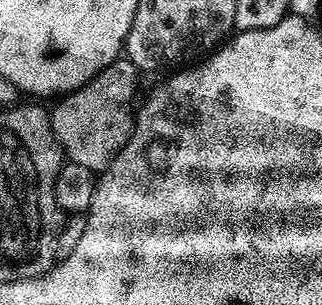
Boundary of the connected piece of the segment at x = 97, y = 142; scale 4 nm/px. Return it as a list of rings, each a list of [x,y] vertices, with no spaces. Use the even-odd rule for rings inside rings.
[[[117,59],[105,67],[97,77],[90,79],[80,89],[75,89],[74,92],[61,96],[53,104],[57,105],[51,106],[52,130],[63,156],[68,161],[82,163],[82,167],[90,167],[93,171],[103,171],[115,159],[118,151],[122,151],[122,147],[130,139],[134,124],[132,100],[136,97],[136,76],[138,76],[138,70],[133,61]]]

